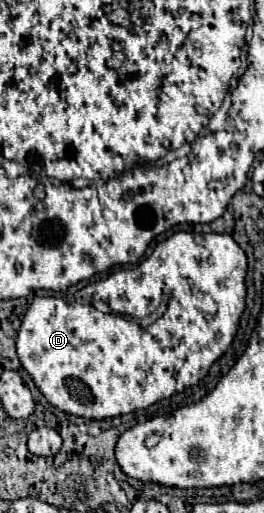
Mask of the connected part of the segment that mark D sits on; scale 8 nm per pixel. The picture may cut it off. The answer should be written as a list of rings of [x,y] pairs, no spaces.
[[[177,232],[171,238],[167,238],[161,244],[157,244],[153,254],[147,260],[143,260],[139,266],[113,272],[105,280],[99,280],[95,284],[85,286],[69,302],[65,302],[63,298],[57,298],[57,296],[35,296],[31,306],[29,306],[29,310],[25,312],[23,324],[21,324],[19,334],[17,334],[19,360],[21,360],[23,368],[31,374],[31,378],[35,380],[35,386],[41,390],[41,394],[55,408],[59,408],[63,412],[69,412],[69,414],[75,414],[75,416],[83,416],[83,418],[101,420],[101,418],[113,418],[113,416],[129,414],[133,410],[147,408],[147,406],[155,404],[157,400],[169,398],[169,396],[173,396],[177,392],[183,392],[187,386],[197,384],[209,372],[209,366],[229,348],[229,344],[235,338],[235,332],[237,332],[237,326],[239,326],[239,318],[241,318],[243,308],[245,308],[245,270],[247,270],[247,256],[239,248],[239,244],[231,238],[231,234]]]

